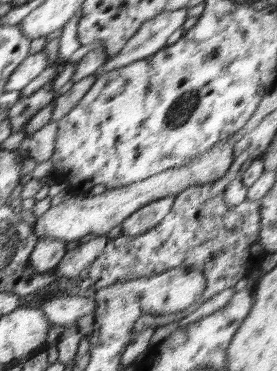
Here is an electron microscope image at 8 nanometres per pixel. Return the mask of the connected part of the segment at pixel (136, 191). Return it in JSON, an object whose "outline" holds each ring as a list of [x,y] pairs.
{"outline":[[[230,139],[221,141],[208,153],[204,153],[200,158],[190,161],[188,165],[176,169],[166,169],[146,180],[138,181],[136,184],[128,185],[118,189],[104,191],[101,195],[96,195],[86,199],[72,199],[71,197],[60,203],[57,207],[51,207],[40,217],[35,224],[33,233],[37,236],[36,241],[45,239],[64,239],[67,242],[80,240],[88,234],[94,237],[107,235],[113,228],[122,225],[138,209],[145,207],[152,201],[171,196],[178,196],[194,186],[213,184],[214,181],[221,180],[225,172],[233,166],[236,160],[234,143]]]}

